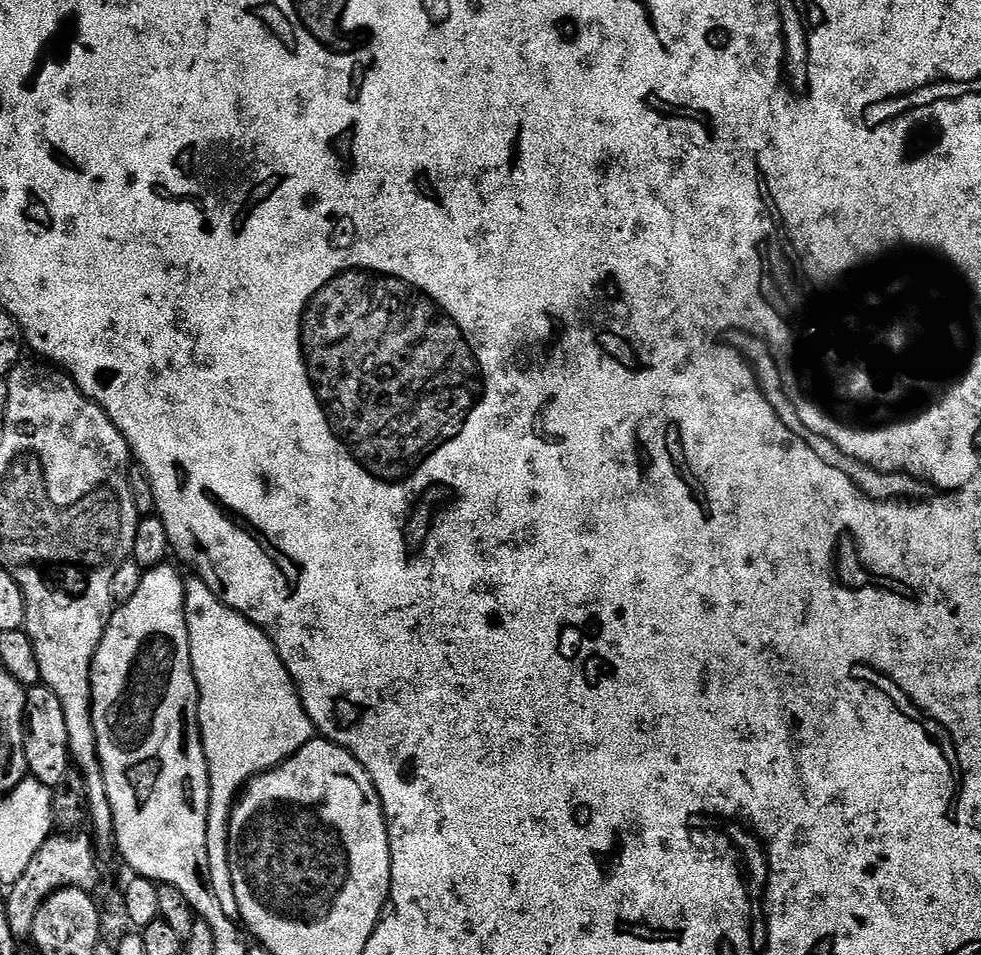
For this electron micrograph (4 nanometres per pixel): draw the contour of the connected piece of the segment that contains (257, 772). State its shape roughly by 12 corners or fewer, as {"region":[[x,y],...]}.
{"region":[[195,574],[210,882],[239,917],[229,821],[314,738],[272,639]]}

